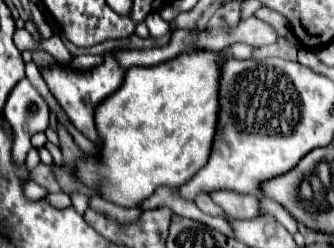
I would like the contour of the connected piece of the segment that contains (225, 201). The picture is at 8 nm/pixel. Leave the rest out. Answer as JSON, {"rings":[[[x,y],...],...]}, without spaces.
{"rings":[[[213,191],[209,197],[223,207],[223,211],[233,219],[253,219],[259,213],[259,201],[251,193],[235,193],[235,191]]]}

